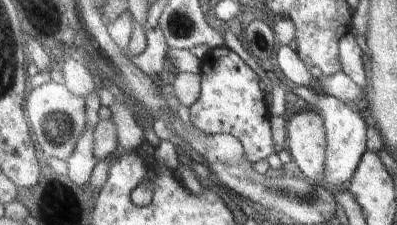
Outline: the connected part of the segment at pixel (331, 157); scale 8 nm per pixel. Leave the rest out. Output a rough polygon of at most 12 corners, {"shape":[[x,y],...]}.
{"shape":[[307,86],[290,90],[324,112],[326,187],[348,187],[368,150],[360,111]]}

